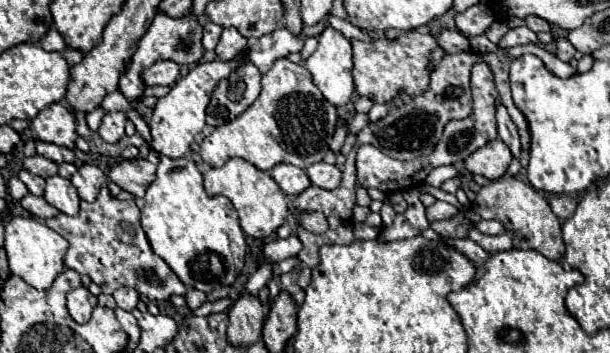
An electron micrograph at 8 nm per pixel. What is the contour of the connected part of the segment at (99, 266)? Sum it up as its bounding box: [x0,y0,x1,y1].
[46,185,188,301]

